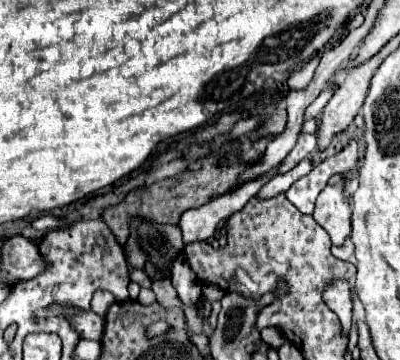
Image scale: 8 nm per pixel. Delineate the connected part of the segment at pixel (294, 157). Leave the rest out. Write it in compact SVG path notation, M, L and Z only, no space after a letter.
M302 133L298 137L296 147L286 155L286 159L278 165L278 173L288 173L292 167L296 167L302 159L306 159L312 151L316 149L316 135L310 133Z

